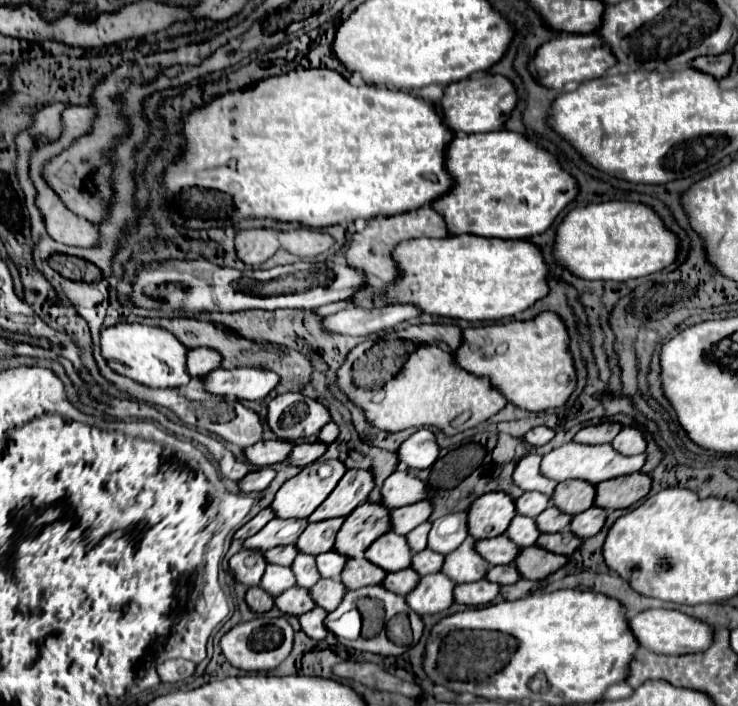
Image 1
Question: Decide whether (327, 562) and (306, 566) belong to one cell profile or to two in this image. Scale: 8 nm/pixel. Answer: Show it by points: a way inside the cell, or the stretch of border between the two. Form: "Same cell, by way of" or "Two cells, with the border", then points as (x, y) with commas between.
Two cells, with the border (315, 556), (317, 574), (320, 574), (321, 578)

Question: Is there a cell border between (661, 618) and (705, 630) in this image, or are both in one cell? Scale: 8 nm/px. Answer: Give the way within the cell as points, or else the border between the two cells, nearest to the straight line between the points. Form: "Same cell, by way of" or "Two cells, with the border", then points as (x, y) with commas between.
Same cell, by way of (683, 623)

